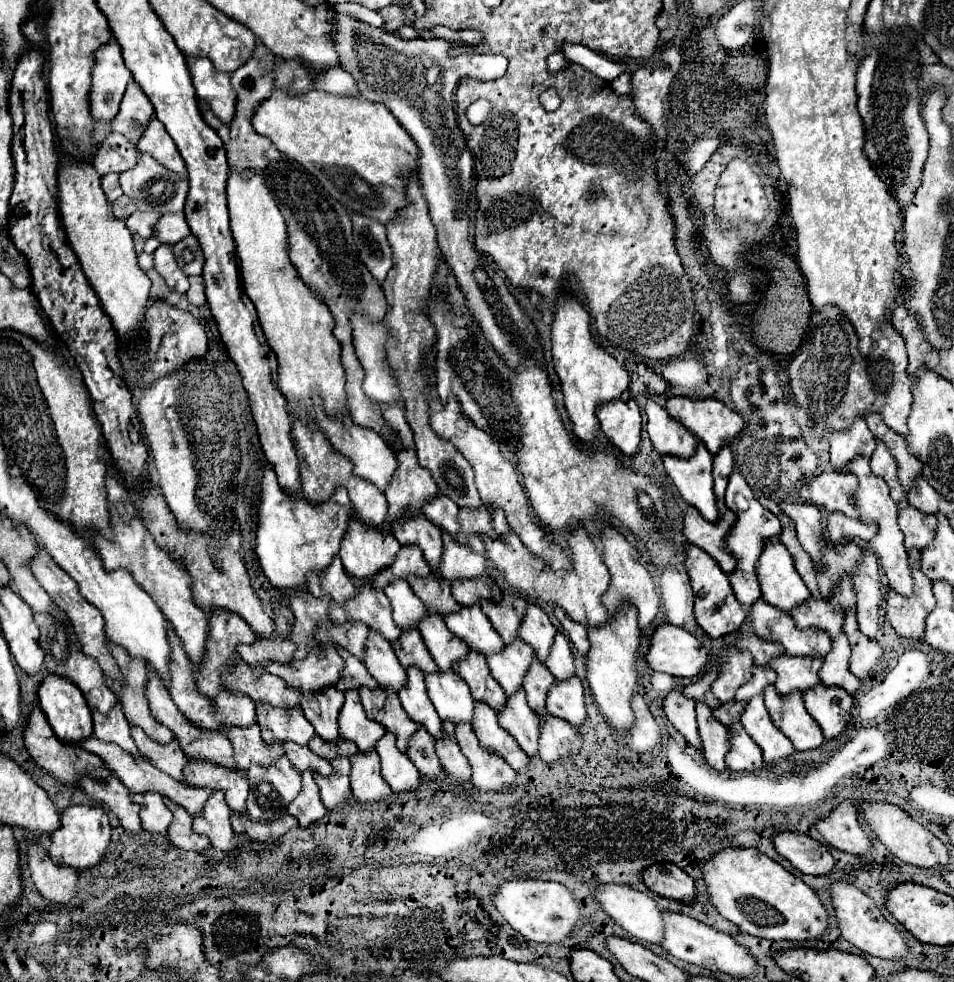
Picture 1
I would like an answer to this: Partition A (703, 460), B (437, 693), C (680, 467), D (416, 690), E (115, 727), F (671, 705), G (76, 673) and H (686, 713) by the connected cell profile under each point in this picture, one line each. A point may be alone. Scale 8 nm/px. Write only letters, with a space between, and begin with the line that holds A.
A C
B
D
E
F H
G

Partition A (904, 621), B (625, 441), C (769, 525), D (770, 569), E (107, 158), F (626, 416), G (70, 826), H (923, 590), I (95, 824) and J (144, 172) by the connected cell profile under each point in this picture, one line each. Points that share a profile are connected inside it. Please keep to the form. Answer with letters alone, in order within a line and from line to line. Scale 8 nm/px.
A H
B F
C
D
E
G I
J

